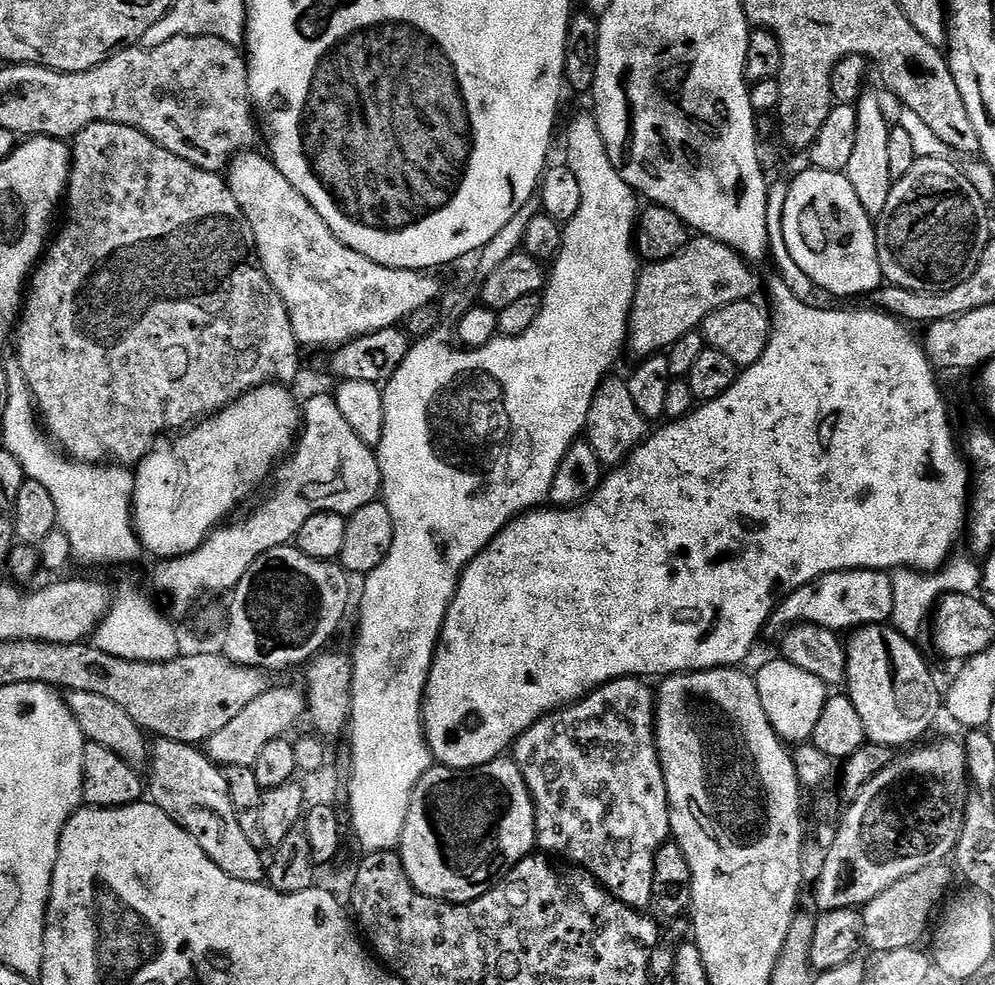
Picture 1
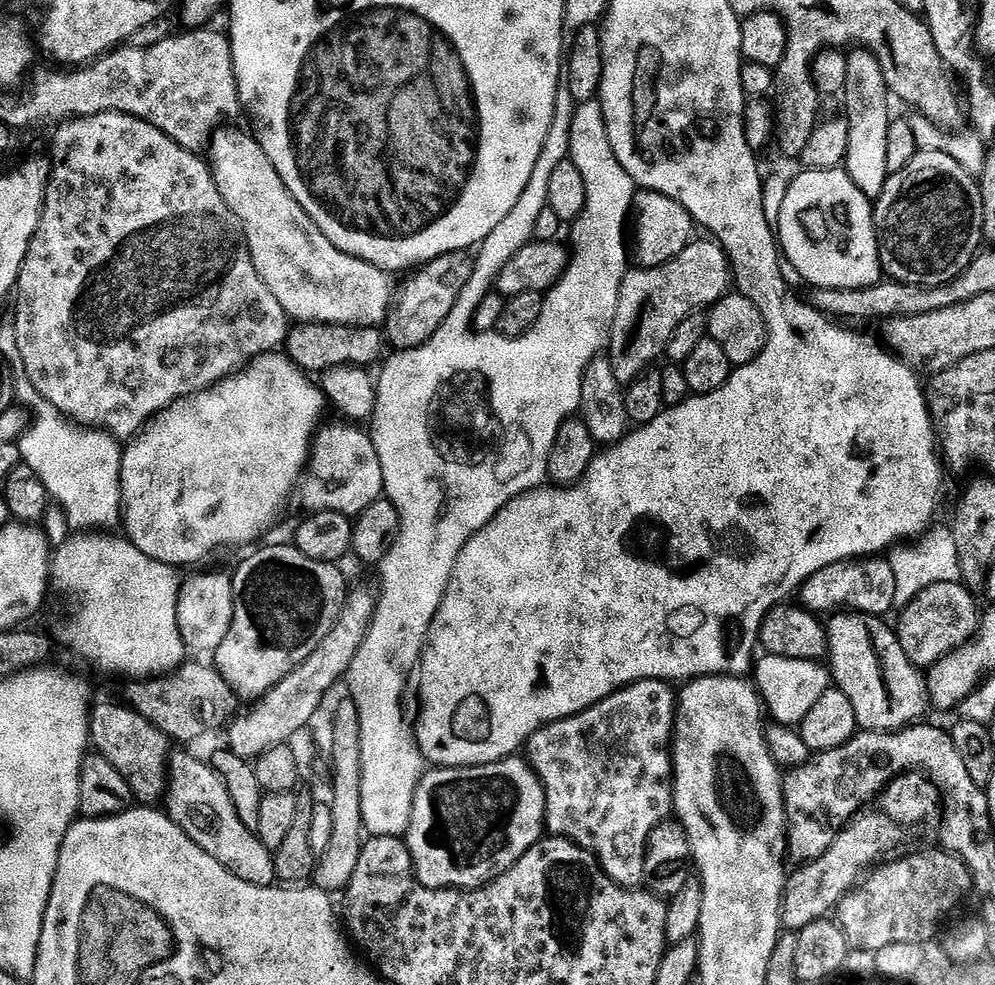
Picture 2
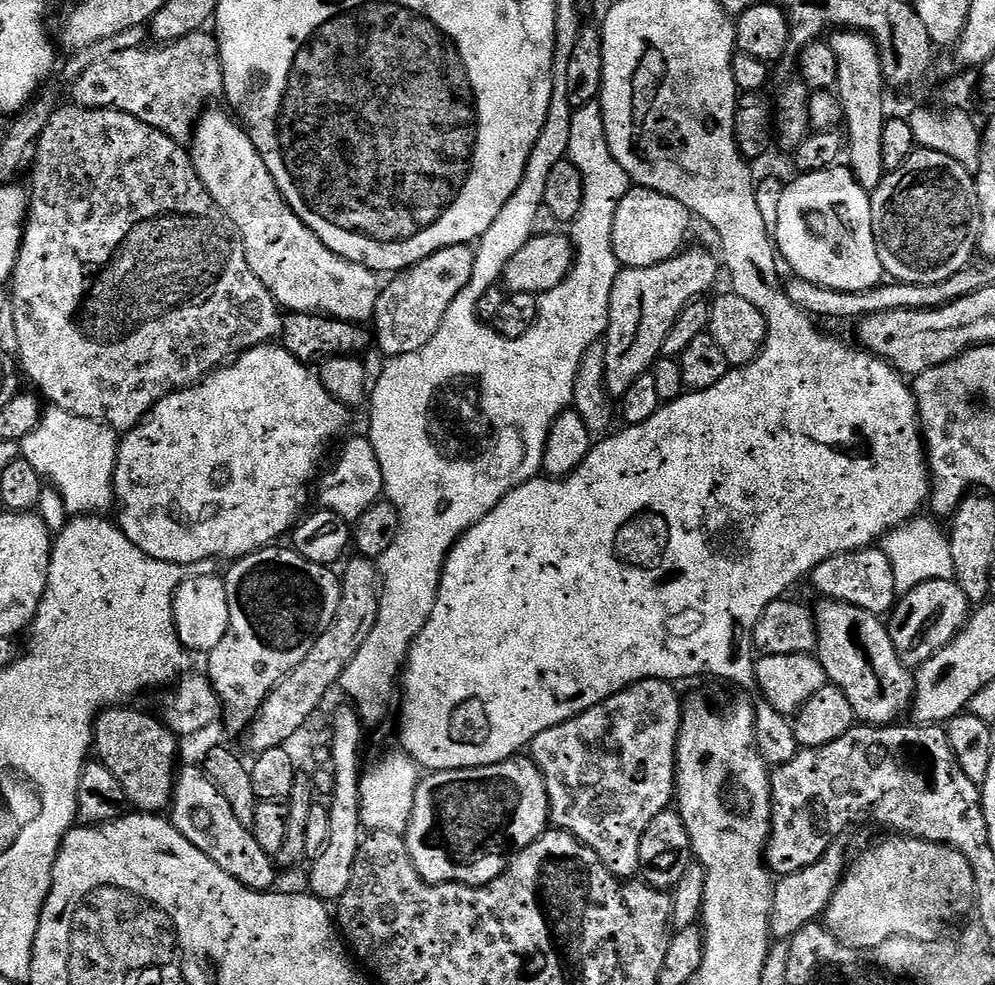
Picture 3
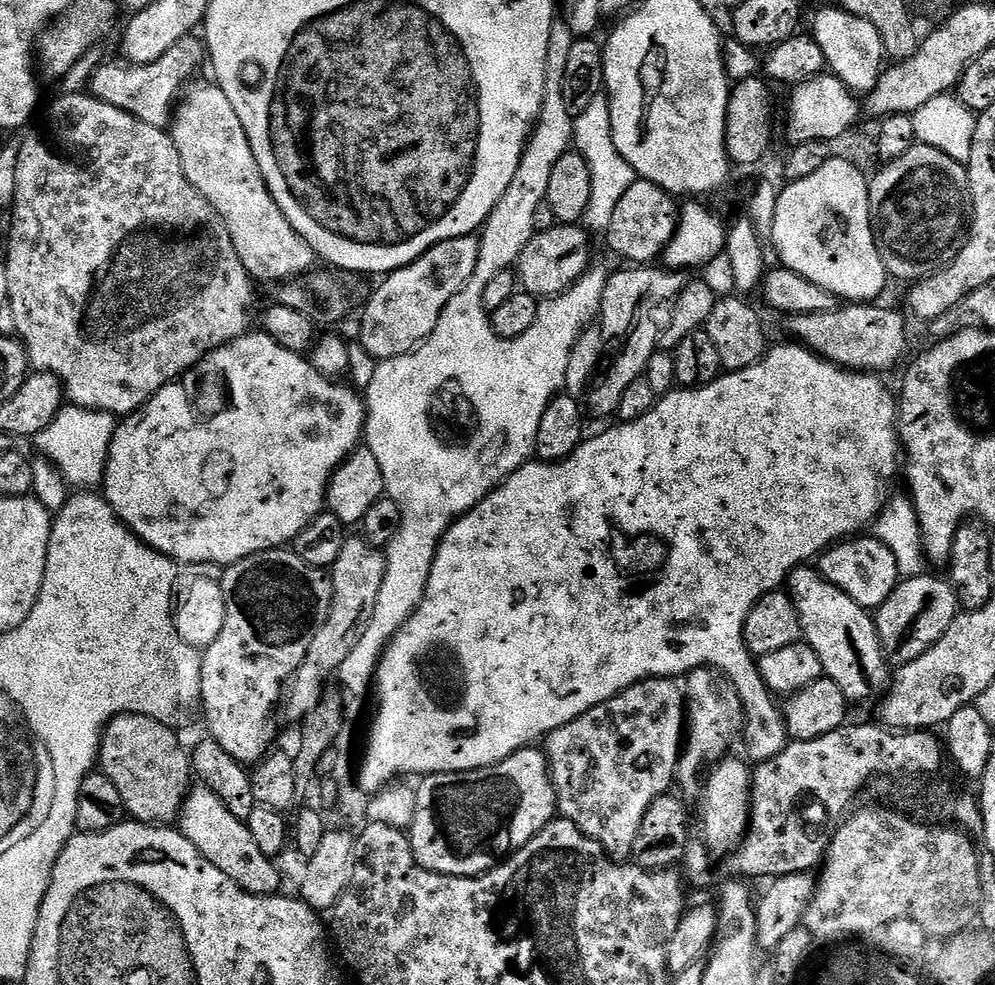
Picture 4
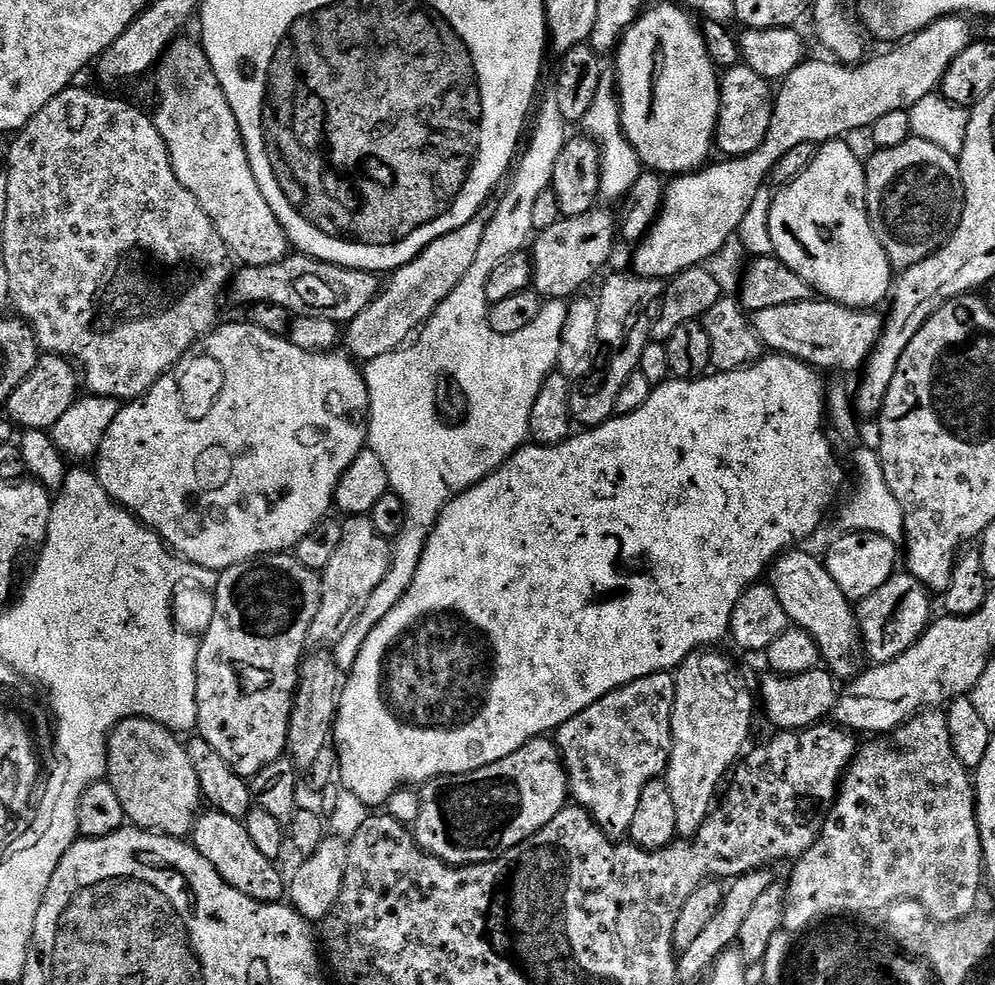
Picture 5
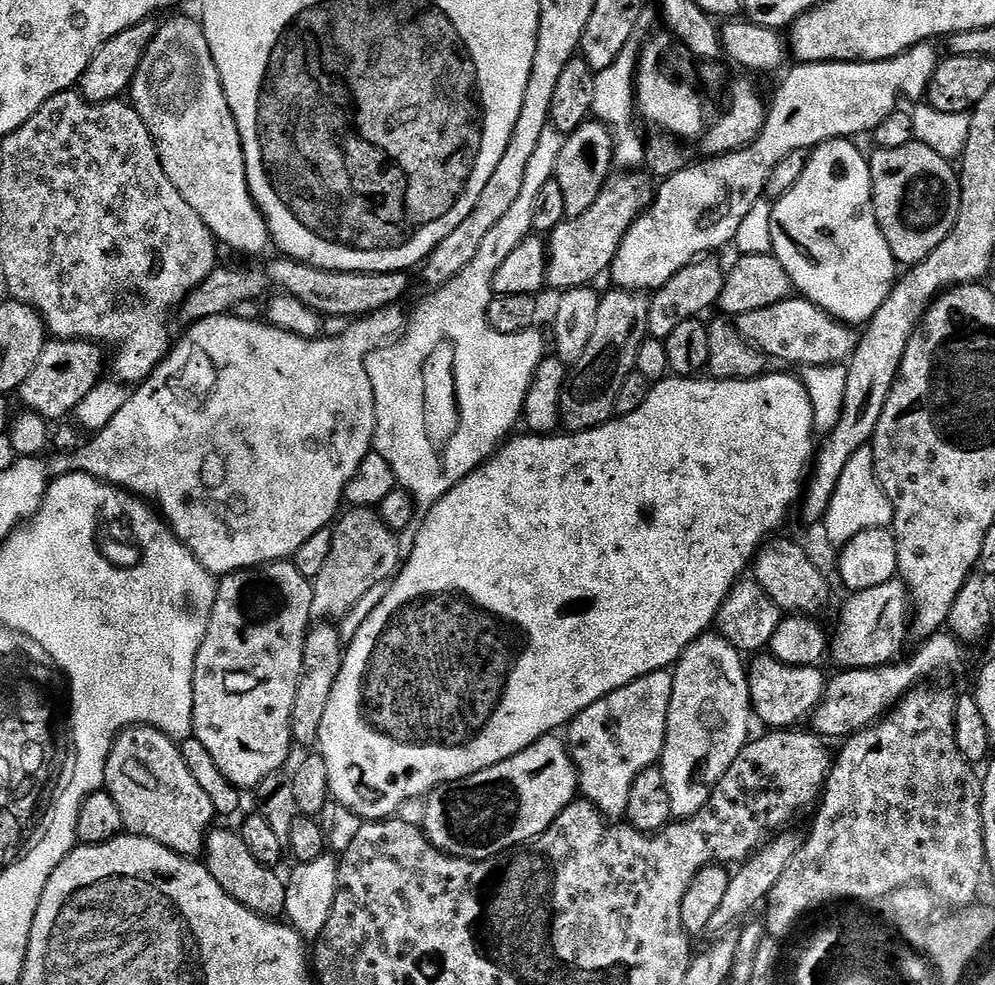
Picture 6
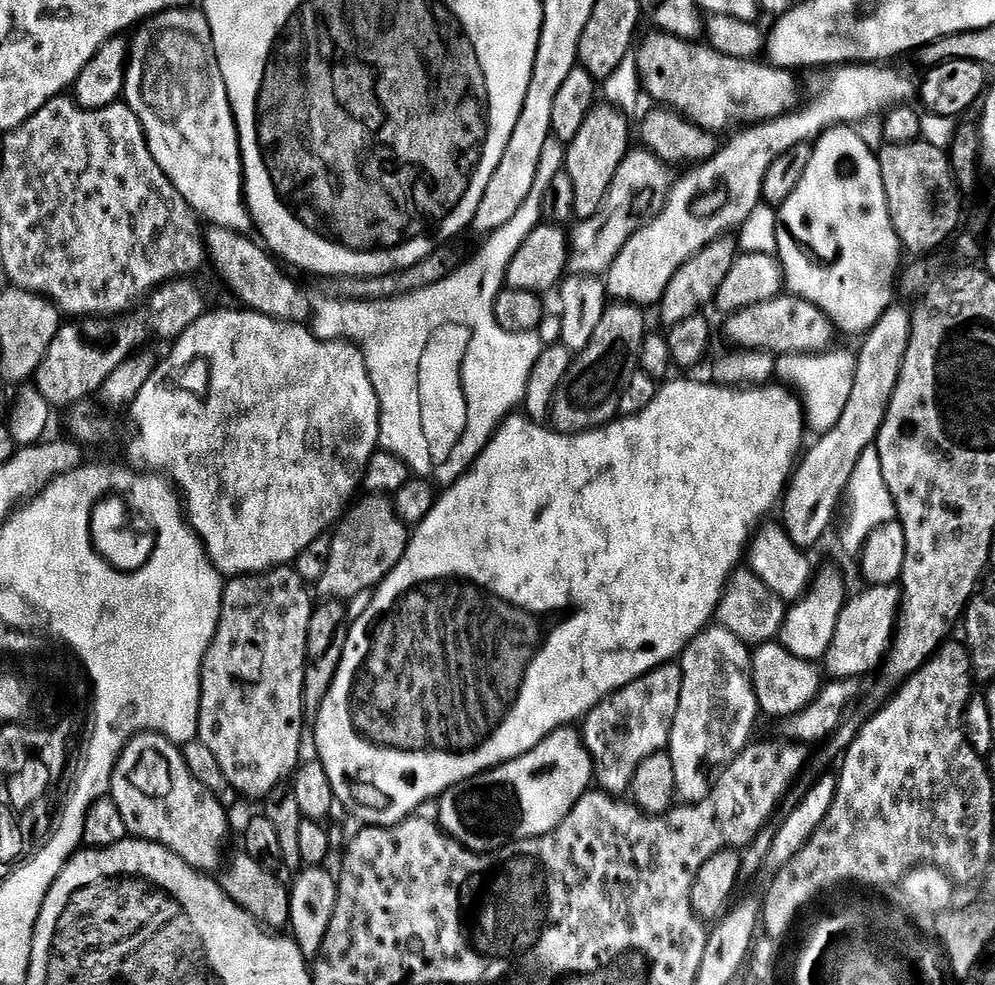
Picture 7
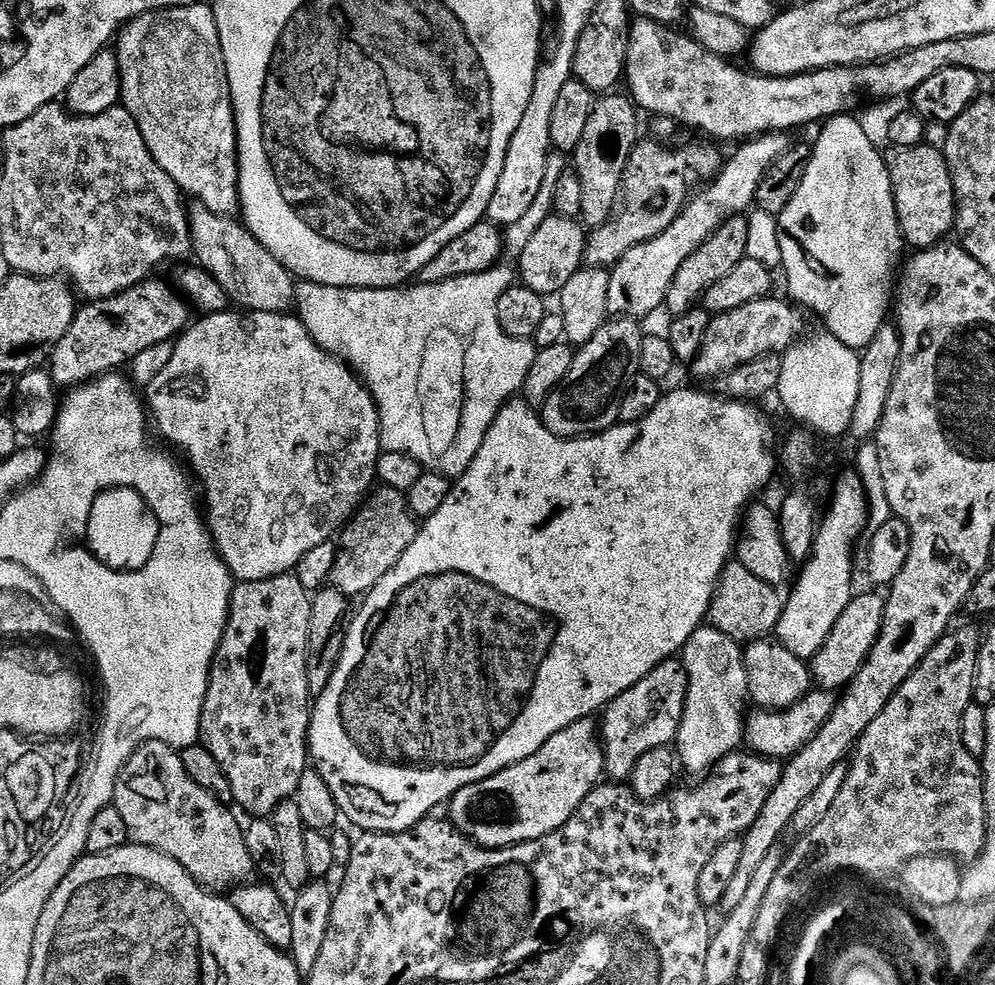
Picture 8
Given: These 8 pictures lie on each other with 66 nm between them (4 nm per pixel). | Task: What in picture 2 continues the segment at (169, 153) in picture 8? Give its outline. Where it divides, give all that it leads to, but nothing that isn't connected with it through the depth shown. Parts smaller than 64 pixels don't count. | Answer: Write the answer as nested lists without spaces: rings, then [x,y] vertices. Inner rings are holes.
[[[226,126],[212,136],[212,177],[218,186],[218,194],[226,198],[226,206],[230,206],[230,210],[234,210],[242,222],[254,270],[258,270],[262,282],[266,282],[270,294],[278,298],[289,321],[297,325],[337,324],[338,327],[374,328],[383,325],[394,303],[393,277],[370,262],[338,250],[338,246],[334,246],[334,242],[330,242],[330,238],[318,230],[310,214],[298,206],[290,190],[286,190],[282,178],[278,178],[278,170],[274,170],[274,162],[266,158],[266,150],[262,150],[256,137],[244,132],[235,132],[232,126]]]

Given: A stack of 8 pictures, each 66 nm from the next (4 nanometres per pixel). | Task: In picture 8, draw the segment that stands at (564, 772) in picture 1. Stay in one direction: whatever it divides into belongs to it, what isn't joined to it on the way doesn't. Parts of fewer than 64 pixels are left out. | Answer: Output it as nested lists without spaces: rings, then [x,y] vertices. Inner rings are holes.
[[[669,658],[650,670],[650,674],[646,674],[634,686],[630,686],[630,690],[613,698],[603,709],[604,721],[598,724],[598,740],[602,745],[605,773],[613,781],[627,781],[642,754],[675,741],[687,693],[688,679],[683,663],[679,659]]]

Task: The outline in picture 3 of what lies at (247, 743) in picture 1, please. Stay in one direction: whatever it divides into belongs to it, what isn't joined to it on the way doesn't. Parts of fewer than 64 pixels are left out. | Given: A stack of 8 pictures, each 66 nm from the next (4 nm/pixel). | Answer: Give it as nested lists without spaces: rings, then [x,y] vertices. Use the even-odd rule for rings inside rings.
[[[367,558],[355,559],[349,559],[343,565],[345,568],[340,576],[338,614],[334,614],[334,622],[330,622],[328,629],[320,633],[310,654],[306,654],[300,665],[273,688],[255,713],[246,732],[248,748],[252,754],[283,748],[290,734],[307,725],[311,716],[315,714],[316,707],[323,702],[324,695],[332,687],[335,689],[339,685],[340,675],[346,670],[346,666],[350,666],[362,642],[366,642],[380,609],[378,568]]]

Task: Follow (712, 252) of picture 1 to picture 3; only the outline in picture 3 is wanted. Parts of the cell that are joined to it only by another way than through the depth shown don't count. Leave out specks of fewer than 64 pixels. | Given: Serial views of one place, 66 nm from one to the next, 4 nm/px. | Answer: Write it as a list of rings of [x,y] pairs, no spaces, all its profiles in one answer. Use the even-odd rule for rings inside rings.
[[[690,248],[660,265],[646,266],[644,269],[621,267],[616,275],[614,290],[610,294],[608,331],[602,337],[604,385],[608,387],[609,396],[624,396],[634,383],[634,378],[649,371],[661,359],[666,334],[670,334],[678,314],[685,306],[683,299],[675,300],[664,292],[656,293],[652,288],[696,288],[695,295],[704,298],[715,286],[716,275],[722,272],[717,257],[715,260],[710,253],[700,248]]]

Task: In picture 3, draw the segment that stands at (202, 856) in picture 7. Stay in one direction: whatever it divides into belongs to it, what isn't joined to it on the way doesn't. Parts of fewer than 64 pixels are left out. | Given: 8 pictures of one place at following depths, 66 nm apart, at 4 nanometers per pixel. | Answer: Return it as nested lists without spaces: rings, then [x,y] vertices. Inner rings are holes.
[[[113,706],[101,711],[94,725],[94,752],[106,770],[118,778],[128,804],[136,807],[133,809],[137,813],[160,814],[172,803],[178,740],[157,717],[155,720],[132,707],[136,706]]]

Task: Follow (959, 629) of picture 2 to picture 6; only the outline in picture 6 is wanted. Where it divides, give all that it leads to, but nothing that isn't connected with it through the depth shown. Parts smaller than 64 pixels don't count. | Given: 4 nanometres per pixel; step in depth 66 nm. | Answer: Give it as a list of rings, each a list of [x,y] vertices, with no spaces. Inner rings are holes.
[[[897,578],[882,582],[870,590],[851,593],[847,597],[840,621],[836,624],[836,636],[830,640],[830,660],[840,670],[850,668],[883,668],[893,663],[904,648],[904,639],[910,636],[910,597],[908,586]]]

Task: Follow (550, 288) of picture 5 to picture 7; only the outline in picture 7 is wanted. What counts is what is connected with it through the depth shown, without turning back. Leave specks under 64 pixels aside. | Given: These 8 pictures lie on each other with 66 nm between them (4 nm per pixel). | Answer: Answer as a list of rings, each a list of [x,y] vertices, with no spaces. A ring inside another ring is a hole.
[[[645,148],[631,149],[619,166],[610,186],[602,198],[598,210],[589,220],[580,220],[577,228],[570,232],[570,251],[568,265],[573,273],[581,276],[600,276],[607,273],[622,246],[639,228],[642,218],[636,214],[644,213],[653,200],[662,200],[671,192],[676,181],[675,169],[658,159]]]

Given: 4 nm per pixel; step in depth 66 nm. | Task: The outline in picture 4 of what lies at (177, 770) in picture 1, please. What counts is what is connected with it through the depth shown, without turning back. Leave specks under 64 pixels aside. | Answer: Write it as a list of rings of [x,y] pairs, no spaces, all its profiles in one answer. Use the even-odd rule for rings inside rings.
[[[196,786],[189,791],[180,808],[178,831],[194,845],[202,858],[218,866],[218,870],[242,890],[255,896],[274,896],[281,891],[280,872],[272,865],[275,864],[273,857],[258,850],[247,823],[234,818],[234,814],[222,806],[222,800],[209,788]]]

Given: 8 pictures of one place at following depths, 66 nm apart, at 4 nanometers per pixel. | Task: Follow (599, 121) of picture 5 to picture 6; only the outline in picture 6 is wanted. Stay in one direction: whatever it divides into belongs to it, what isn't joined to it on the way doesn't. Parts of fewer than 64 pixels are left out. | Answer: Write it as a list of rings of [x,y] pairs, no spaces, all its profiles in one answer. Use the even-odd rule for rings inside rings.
[[[646,2],[641,13],[638,14],[637,22],[633,25],[629,41],[622,46],[621,54],[618,54],[613,65],[597,72],[595,76],[594,102],[591,103],[592,116],[601,124],[607,125],[612,133],[613,163],[622,170],[636,170],[644,164],[646,142],[644,138],[640,138],[634,124],[636,123],[635,76],[636,69],[639,67],[640,55],[657,31],[659,22],[659,7],[655,3]]]

